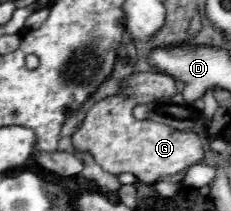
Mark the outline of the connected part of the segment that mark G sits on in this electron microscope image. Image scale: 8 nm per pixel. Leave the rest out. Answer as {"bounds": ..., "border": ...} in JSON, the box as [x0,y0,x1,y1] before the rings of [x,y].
{"bounds":[72,72,204,184],"border":[[[132,72],[122,80],[118,94],[96,102],[86,112],[80,128],[72,134],[74,150],[90,152],[94,160],[110,174],[130,172],[146,184],[174,176],[184,168],[200,162],[204,158],[204,144],[198,132],[176,130],[154,120],[136,120],[132,114],[134,106],[144,102],[168,102],[176,92],[176,82],[166,74]]]}

